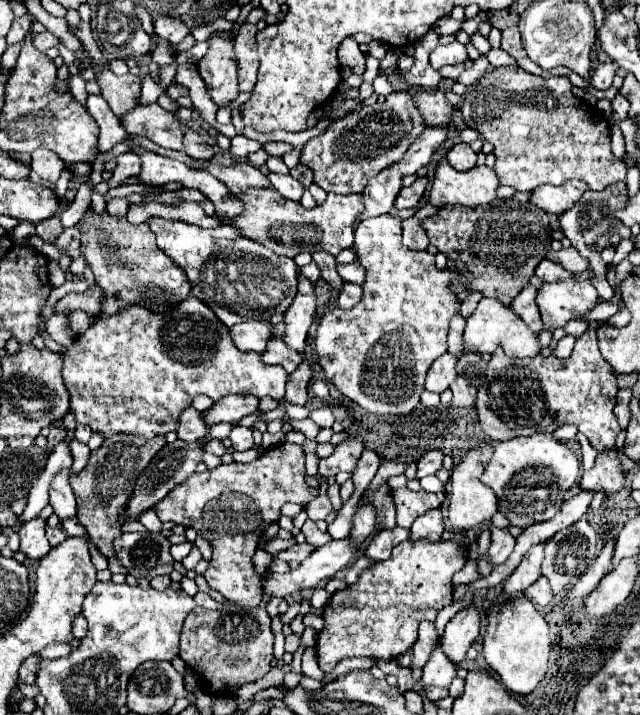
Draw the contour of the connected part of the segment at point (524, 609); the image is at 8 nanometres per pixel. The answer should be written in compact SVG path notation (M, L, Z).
M514 597L492 611L484 633L484 659L500 675L508 691L516 695L532 693L546 675L550 651L552 641L548 625L528 597Z

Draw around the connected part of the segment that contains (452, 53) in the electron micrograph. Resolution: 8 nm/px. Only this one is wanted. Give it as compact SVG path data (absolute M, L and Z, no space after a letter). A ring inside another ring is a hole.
M452 41L450 45L438 45L430 53L430 63L434 69L440 69L442 65L454 65L454 63L464 63L466 61L466 47L458 41Z

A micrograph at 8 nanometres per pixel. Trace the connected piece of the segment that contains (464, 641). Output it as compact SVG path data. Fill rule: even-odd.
M470 603L470 607L458 611L448 621L446 631L442 635L442 647L444 647L444 653L448 657L452 657L452 661L456 665L466 657L466 651L470 649L470 645L478 637L480 619L482 619L480 611L476 609L474 603Z

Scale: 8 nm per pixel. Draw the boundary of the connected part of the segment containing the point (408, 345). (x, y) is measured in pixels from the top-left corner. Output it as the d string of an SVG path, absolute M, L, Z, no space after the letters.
M390 213L364 219L354 231L354 251L358 261L366 267L366 283L362 301L348 311L332 309L328 311L316 331L316 353L318 363L326 379L350 401L358 403L362 409L376 415L402 415L410 413L420 403L420 393L424 391L424 377L430 365L448 351L446 339L450 329L450 319L460 311L462 301L450 289L454 281L462 275L446 267L444 271L434 265L434 255L426 251L410 253L402 245L402 219Z

